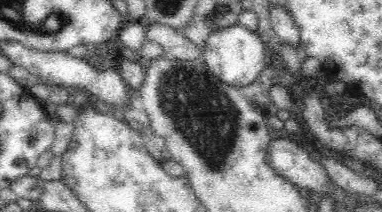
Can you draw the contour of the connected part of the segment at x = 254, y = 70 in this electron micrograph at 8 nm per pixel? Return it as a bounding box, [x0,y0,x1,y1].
[203,24,265,86]

